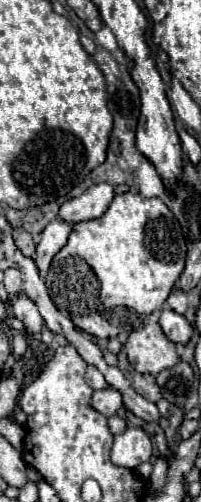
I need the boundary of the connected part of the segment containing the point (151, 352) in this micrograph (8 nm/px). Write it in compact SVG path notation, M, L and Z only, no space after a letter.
M147 322L141 330L131 332L123 348L129 364L137 372L149 372L157 376L161 370L171 368L177 362L175 344L165 338L157 322Z

